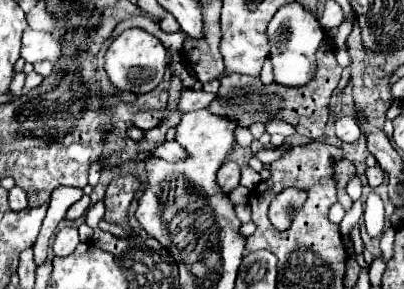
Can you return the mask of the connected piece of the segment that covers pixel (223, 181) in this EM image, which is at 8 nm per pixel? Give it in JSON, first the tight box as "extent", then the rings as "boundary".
{"extent":[217,161,241,195],"boundary":[[[225,161],[217,173],[217,185],[223,189],[225,195],[229,195],[239,185],[239,177],[241,177],[239,165],[233,161]]]}

